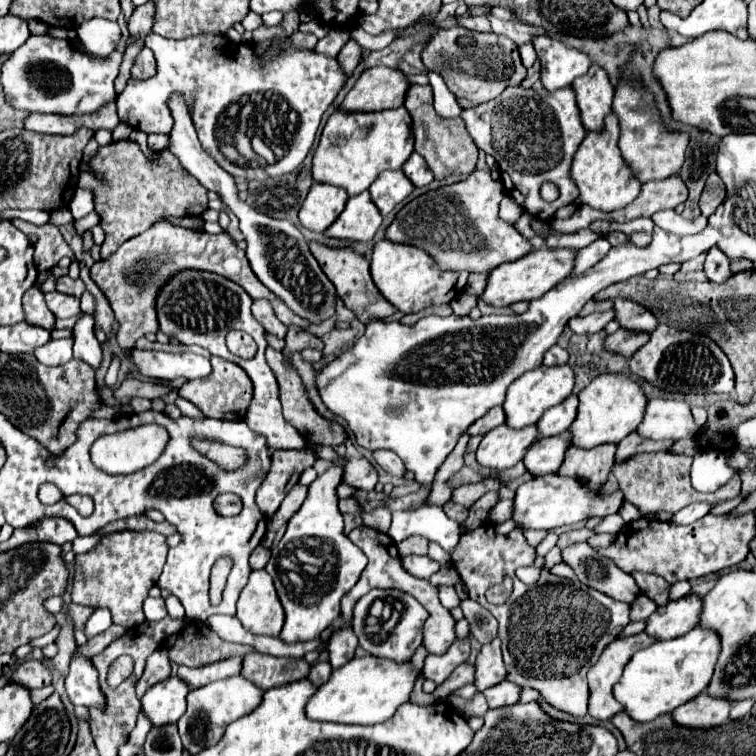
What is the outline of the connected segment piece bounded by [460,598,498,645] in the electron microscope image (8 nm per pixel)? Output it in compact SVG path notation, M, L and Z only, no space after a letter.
M470 598L462 600L460 608L462 608L462 612L464 612L464 618L468 620L470 634L472 634L481 645L487 644L497 637L498 622L496 618L490 614L490 610L482 608L478 602L474 602L474 600L470 600Z

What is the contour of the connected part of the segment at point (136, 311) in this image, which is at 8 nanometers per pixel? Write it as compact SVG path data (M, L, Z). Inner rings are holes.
M160 222L160 224L154 224L154 228L148 228L146 232L126 240L108 260L100 260L90 268L90 278L98 284L98 288L108 298L116 314L116 322L120 324L116 334L120 346L134 346L136 340L142 338L144 334L158 330L158 320L154 310L156 294L172 274L184 268L198 268L198 270L208 270L208 272L226 276L228 280L240 284L252 300L256 298L270 300L276 316L286 326L290 324L296 324L302 328L310 326L310 320L302 320L300 316L294 316L294 312L290 312L286 304L282 304L282 300L278 300L272 292L266 292L266 286L252 271L245 251L238 250L236 242L226 232L214 236L208 232L178 228L170 222Z

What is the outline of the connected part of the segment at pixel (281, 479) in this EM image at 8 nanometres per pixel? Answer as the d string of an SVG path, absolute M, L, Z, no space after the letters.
M276 450L272 454L272 466L266 480L256 492L256 504L264 516L272 516L282 504L284 496L294 484L298 484L300 474L316 462L310 450Z

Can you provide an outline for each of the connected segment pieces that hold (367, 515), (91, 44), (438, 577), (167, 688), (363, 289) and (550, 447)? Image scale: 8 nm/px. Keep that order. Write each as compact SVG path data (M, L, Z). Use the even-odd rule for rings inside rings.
M376 508L376 510L372 510L372 512L364 512L364 516L362 516L362 522L364 522L364 526L368 526L368 528L374 528L374 530L378 530L378 532L388 532L388 528L390 528L390 510L386 510L386 508Z
M92 18L88 22L82 22L76 32L82 44L86 46L86 50L94 54L112 54L122 38L118 22L110 22L102 18Z
M440 568L434 576L430 576L430 584L438 586L454 586L458 582L458 572L454 568Z
M170 676L168 680L146 690L146 694L140 698L142 712L152 726L160 728L160 724L176 724L186 712L186 694L186 684L182 684L180 678Z
M310 242L310 250L314 254L314 258L322 264L322 270L326 272L326 276L330 278L330 282L336 286L336 292L338 296L342 298L342 302L346 304L346 308L350 308L358 320L362 324L374 320L374 318L388 318L392 316L394 312L398 312L380 292L378 288L374 286L372 282L372 276L370 276L370 268L368 268L368 260L360 254L356 254L354 250L350 248L326 248L318 242Z
M564 432L560 436L540 438L524 456L524 464L532 476L544 476L550 472L558 472L564 452L570 446L570 434Z

